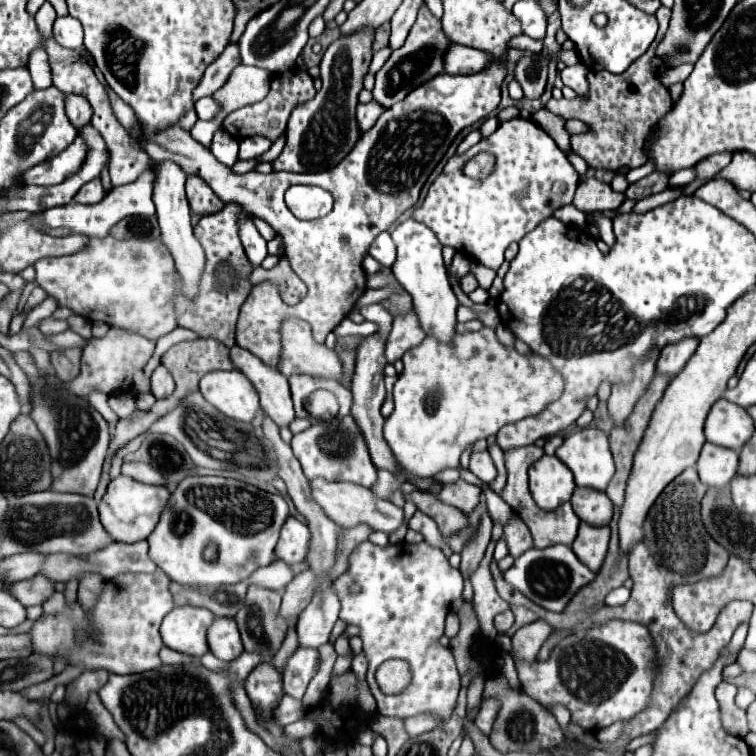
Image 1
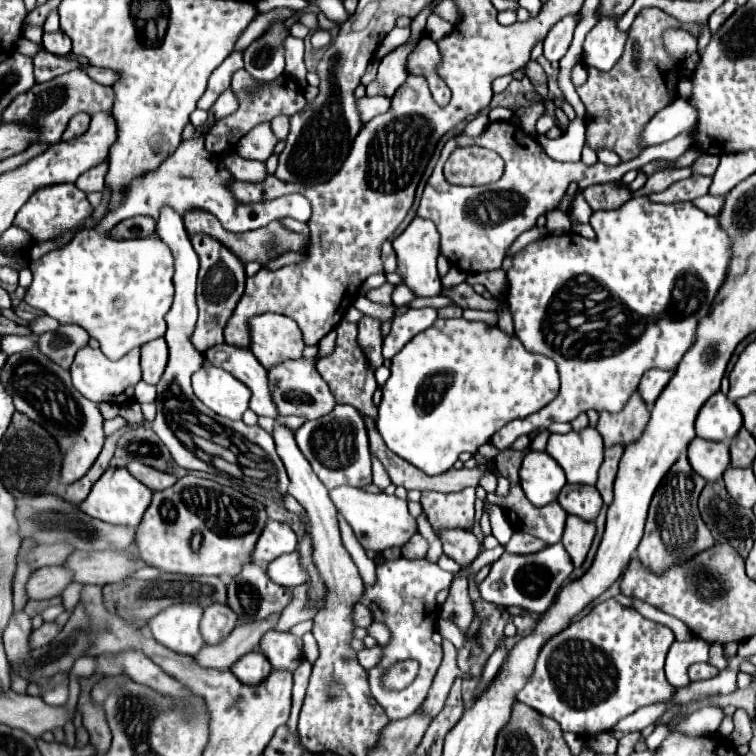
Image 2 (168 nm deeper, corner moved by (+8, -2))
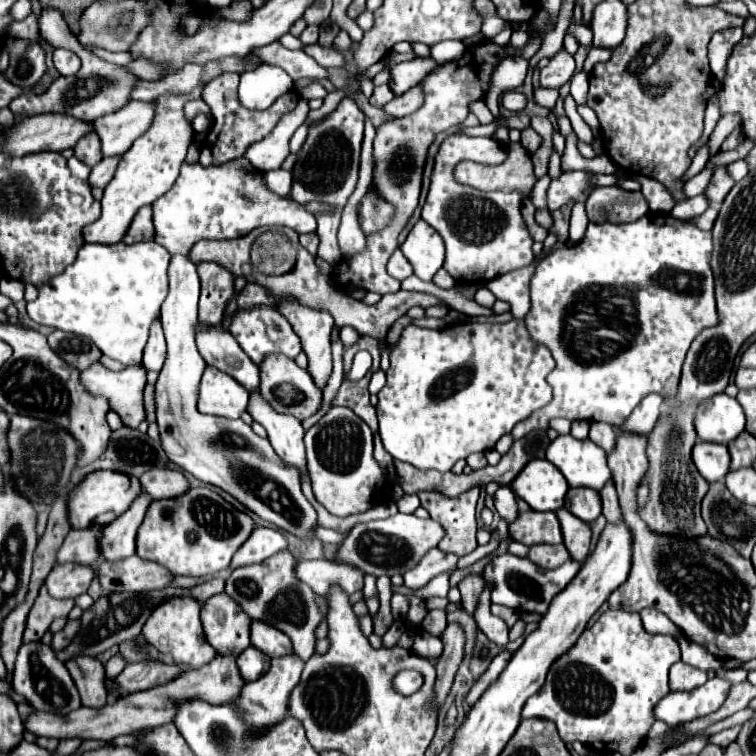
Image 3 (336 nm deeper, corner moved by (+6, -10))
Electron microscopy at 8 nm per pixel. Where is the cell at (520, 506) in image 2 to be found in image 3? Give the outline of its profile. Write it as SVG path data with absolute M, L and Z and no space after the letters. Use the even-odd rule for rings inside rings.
M526 511L510 525L510 537L528 547L540 543L562 543L560 523L554 513Z

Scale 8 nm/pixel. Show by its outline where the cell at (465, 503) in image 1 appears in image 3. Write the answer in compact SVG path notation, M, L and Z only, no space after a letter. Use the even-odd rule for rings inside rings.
M478 487L458 495L446 497L438 491L420 491L420 503L430 513L430 517L442 527L446 527L446 539L438 545L444 553L454 553L456 557L464 557L472 553L476 543L476 501L478 501Z

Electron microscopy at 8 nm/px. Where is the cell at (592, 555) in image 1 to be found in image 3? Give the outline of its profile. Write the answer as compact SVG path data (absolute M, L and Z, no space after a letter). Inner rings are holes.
M560 509L556 513L556 517L558 517L560 527L562 527L566 549L570 551L574 561L582 563L590 553L590 527L586 523L582 523L582 519L574 517L566 509Z

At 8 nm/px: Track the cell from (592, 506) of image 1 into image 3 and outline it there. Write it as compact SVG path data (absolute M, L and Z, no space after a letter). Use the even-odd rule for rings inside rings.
M576 487L576 489L568 489L566 495L566 505L564 505L572 515L576 515L578 519L590 523L594 521L600 513L602 513L602 501L600 501L600 493L588 487Z

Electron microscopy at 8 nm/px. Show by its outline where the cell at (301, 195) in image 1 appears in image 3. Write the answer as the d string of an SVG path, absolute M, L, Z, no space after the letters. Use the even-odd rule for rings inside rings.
M241 157L222 167L182 165L170 191L154 201L156 241L172 255L188 255L202 239L216 235L248 235L256 227L284 225L296 233L316 231L316 217L290 197L280 197L264 185L264 177L246 158Z

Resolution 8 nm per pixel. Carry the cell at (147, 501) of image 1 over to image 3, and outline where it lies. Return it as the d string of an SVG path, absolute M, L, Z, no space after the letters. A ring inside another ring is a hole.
M92 471L88 473L70 493L68 493L68 519L72 529L86 529L94 523L108 525L118 515L130 507L130 503L142 493L140 481L130 479L128 475L122 475L118 471Z

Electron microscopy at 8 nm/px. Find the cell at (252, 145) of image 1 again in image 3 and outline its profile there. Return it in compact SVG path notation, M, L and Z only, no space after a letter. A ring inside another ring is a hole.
M300 99L298 107L294 109L294 113L286 115L286 119L282 119L282 123L278 123L278 127L274 127L274 131L264 139L254 143L248 151L246 151L246 159L258 169L258 171L274 171L280 169L284 159L290 155L290 137L294 135L294 131L304 123L304 119L308 117L308 101Z

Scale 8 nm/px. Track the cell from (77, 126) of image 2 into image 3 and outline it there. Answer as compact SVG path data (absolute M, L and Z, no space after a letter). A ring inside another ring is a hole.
M96 133L86 135L86 137L80 139L78 145L74 147L74 155L76 155L82 163L86 163L88 167L94 167L96 163L100 163L100 159L102 159L102 153L100 153L100 151L102 151L102 149L100 149L100 139L98 139Z

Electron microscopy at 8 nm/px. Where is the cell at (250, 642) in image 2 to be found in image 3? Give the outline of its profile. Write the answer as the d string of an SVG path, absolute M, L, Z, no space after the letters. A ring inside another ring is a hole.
M218 655L206 667L188 669L182 675L178 675L176 679L172 679L170 683L162 685L162 687L154 687L154 689L146 689L146 691L138 691L138 693L130 693L130 695L118 697L118 699L106 703L100 709L80 707L78 711L72 711L66 717L36 711L36 713L32 713L28 717L26 729L30 733L34 733L34 735L56 737L56 739L78 737L78 739L104 739L104 741L110 741L110 739L114 739L118 735L138 733L138 731L148 729L148 727L160 727L164 723L172 723L176 713L178 713L180 703L184 703L184 701L200 699L200 701L206 701L206 703L212 703L212 705L234 703L244 685L246 685L246 681L238 673L236 657Z

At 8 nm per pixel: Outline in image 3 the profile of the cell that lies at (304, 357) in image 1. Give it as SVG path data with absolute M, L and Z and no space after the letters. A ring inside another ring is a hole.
M254 307L254 309L244 309L244 311L236 311L230 323L232 337L238 341L238 345L244 349L244 353L256 363L260 365L260 361L264 359L264 355L268 353L282 353L290 359L294 359L302 347L300 347L300 339L294 333L292 325L288 323L288 319L276 311L274 307Z

